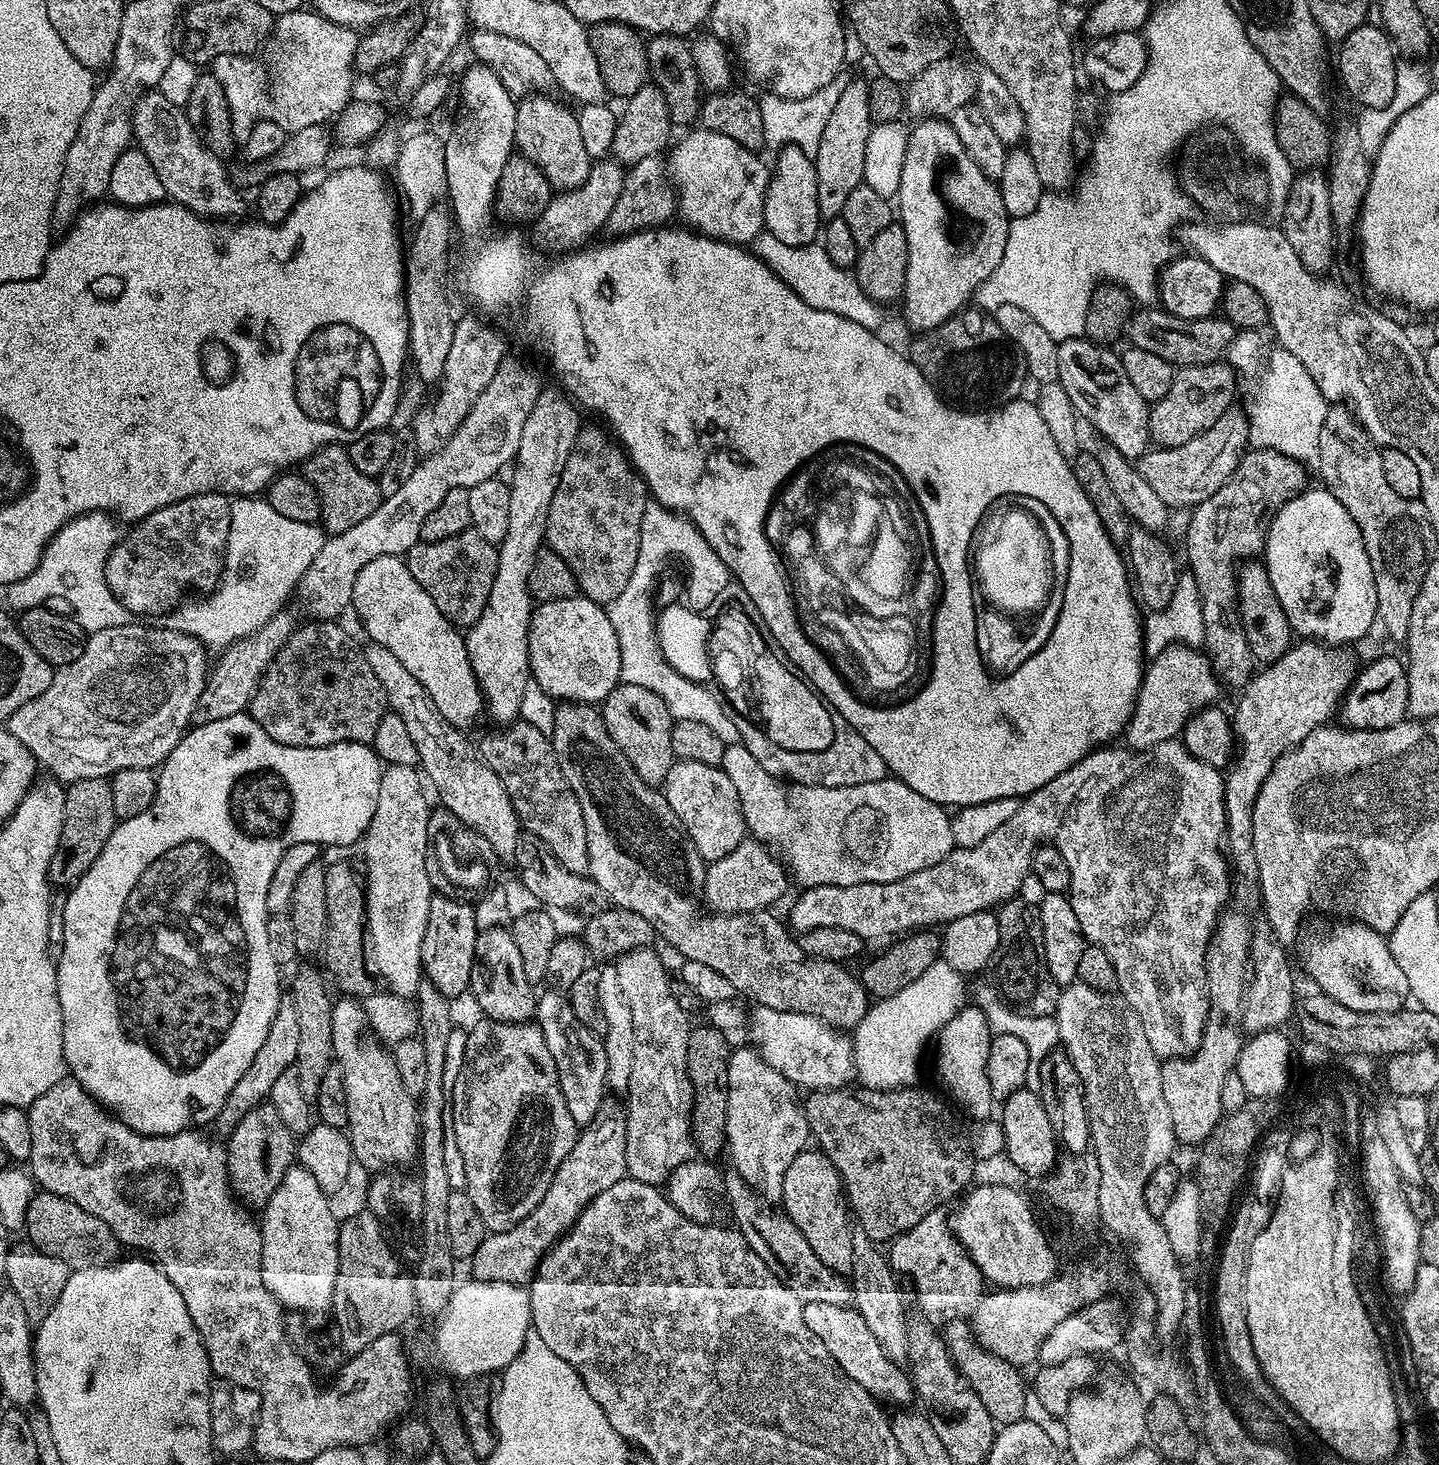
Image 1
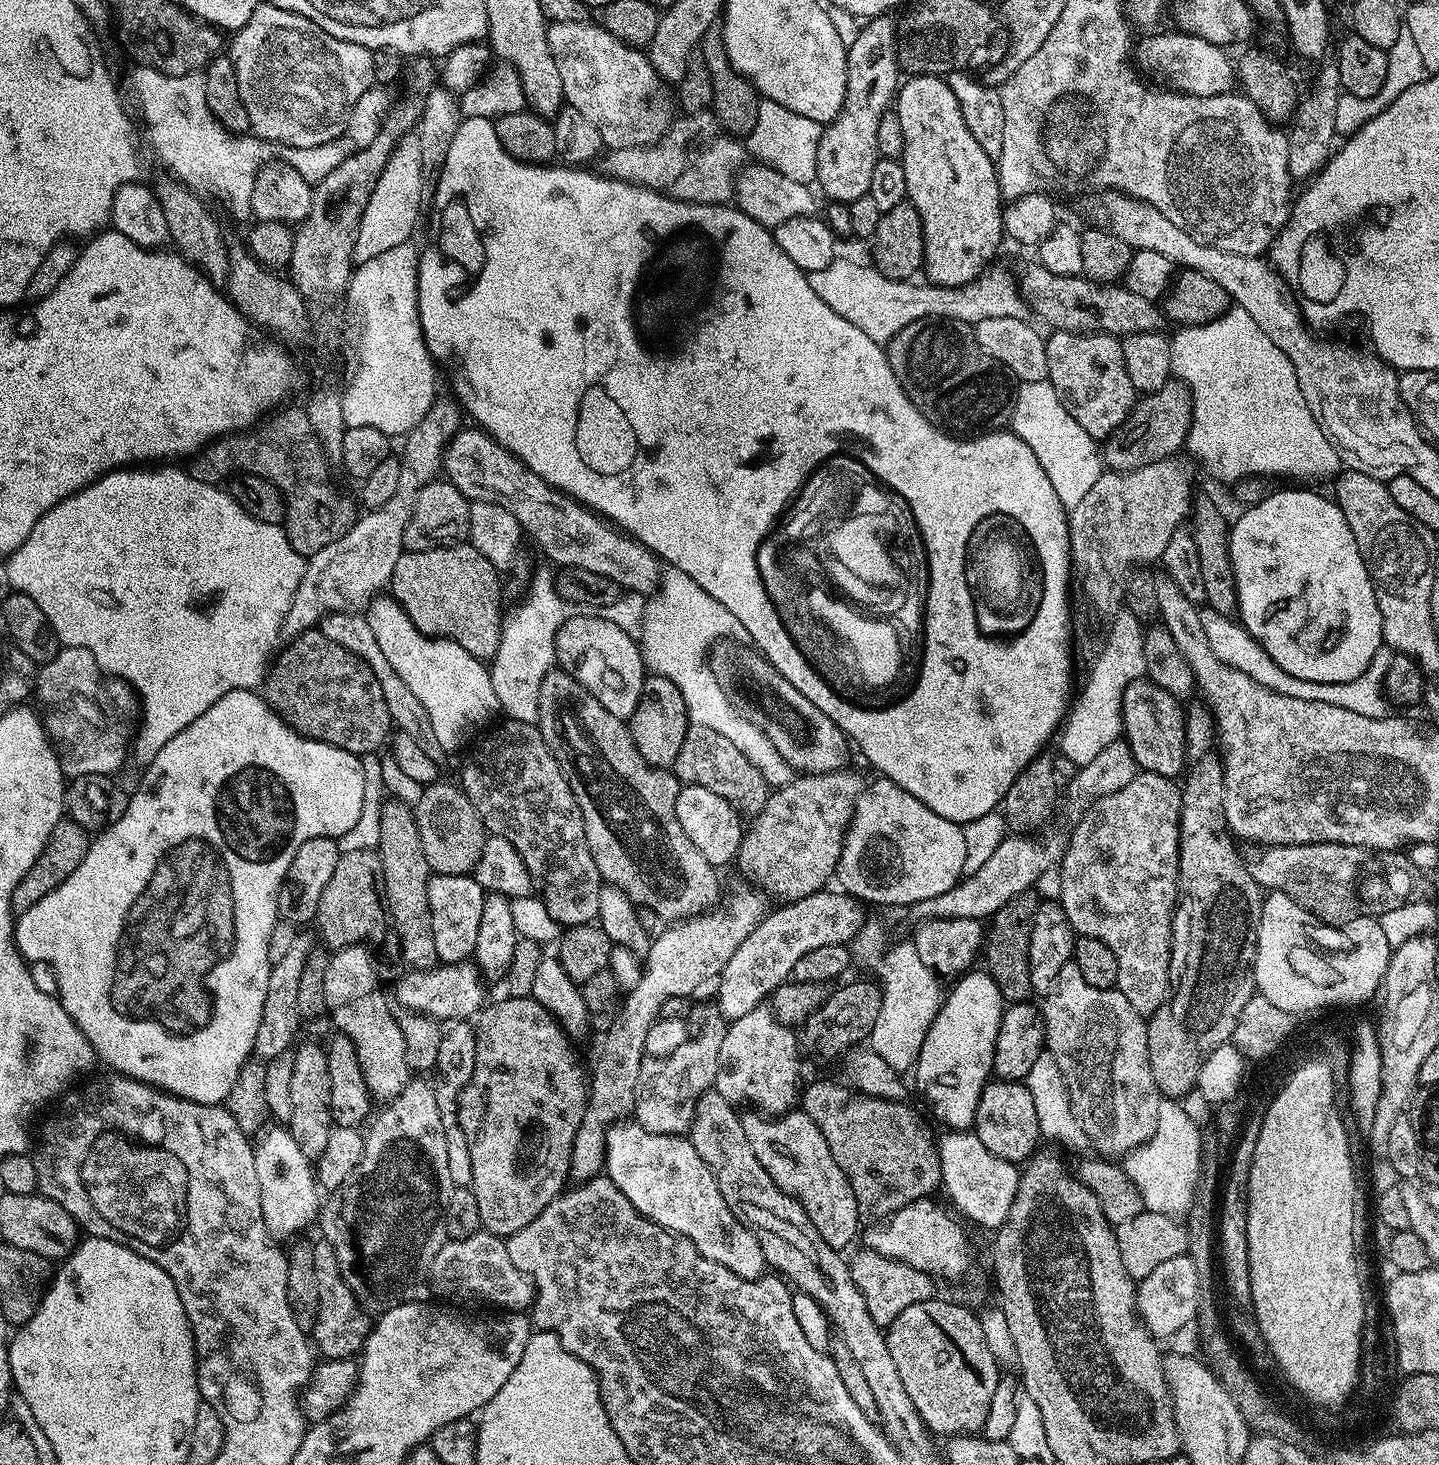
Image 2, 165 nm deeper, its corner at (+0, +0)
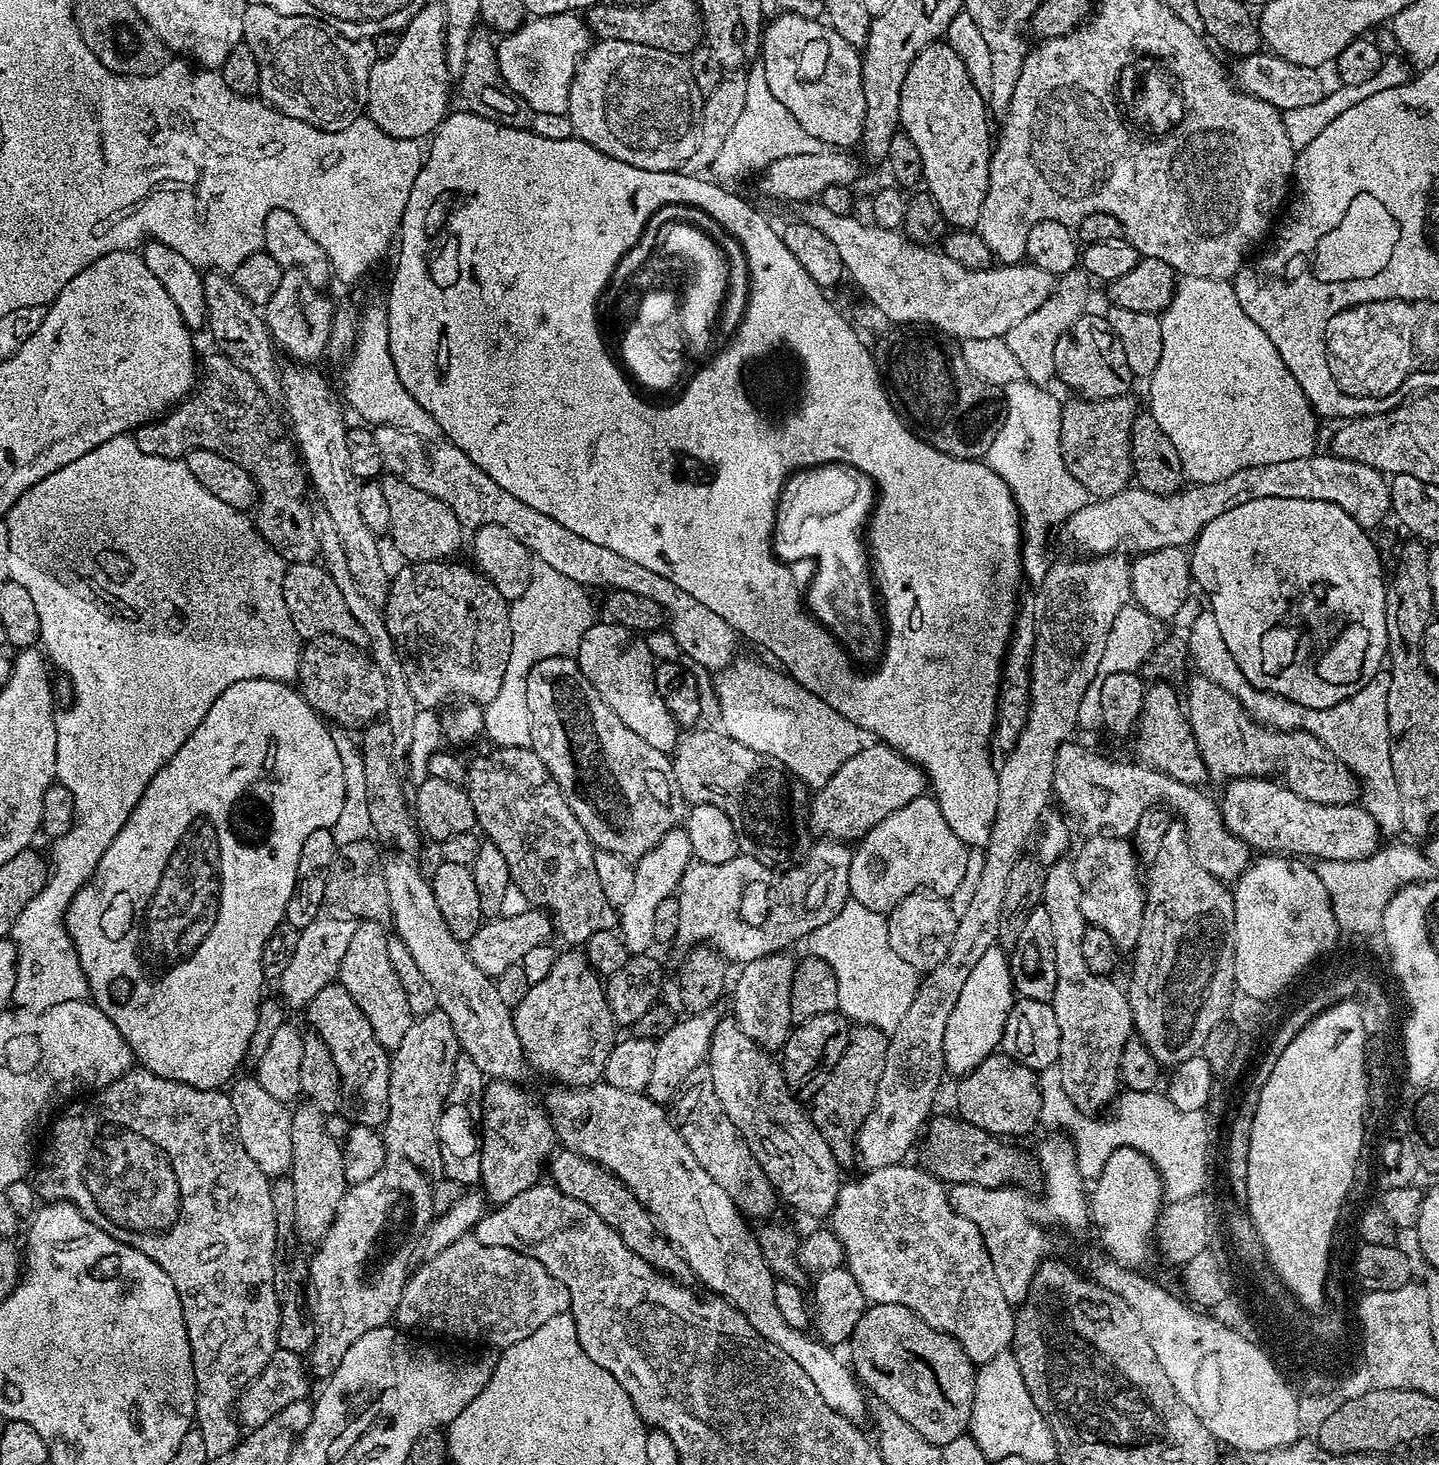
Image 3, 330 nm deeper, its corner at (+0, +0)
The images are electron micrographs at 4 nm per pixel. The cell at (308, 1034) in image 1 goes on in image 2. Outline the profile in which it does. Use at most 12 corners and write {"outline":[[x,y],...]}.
{"outline":[[301,1043],[286,1127],[319,1160],[334,1127],[330,1066],[319,1043]]}

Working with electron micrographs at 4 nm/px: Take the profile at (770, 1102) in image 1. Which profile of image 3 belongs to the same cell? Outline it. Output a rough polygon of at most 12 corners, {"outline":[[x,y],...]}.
{"outline":[[763,956],[739,969],[732,1012],[746,1038],[783,1049],[794,1027],[797,961]]}

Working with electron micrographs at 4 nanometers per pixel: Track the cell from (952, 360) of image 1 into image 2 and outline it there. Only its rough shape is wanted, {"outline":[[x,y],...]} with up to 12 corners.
{"outline":[[972,324],[886,345],[912,405],[957,438],[1007,429],[1016,393]]}

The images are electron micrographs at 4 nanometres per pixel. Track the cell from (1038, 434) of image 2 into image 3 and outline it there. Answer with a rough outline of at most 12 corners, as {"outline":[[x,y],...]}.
{"outline":[[1004,385],[986,457],[1020,511],[1021,571],[1040,589],[1045,547],[1090,502],[1061,454],[1061,400]]}

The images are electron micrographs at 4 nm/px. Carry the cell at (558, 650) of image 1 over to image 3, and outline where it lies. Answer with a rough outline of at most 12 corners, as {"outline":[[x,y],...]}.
{"outline":[[611,622],[574,659],[598,694],[654,750],[678,725],[658,694],[647,642]]}

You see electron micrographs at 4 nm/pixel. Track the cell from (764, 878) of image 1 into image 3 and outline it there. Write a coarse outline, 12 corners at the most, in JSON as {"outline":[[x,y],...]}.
{"outline":[[866,746],[815,789],[808,827],[859,842],[925,795],[924,771]]}

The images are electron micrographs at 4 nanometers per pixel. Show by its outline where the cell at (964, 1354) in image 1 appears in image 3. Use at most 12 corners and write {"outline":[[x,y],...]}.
{"outline":[[906,1306],[865,1307],[857,1381],[926,1442],[969,1431],[977,1369]]}

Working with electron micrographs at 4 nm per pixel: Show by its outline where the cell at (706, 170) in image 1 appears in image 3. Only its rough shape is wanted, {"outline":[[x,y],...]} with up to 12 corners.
{"outline":[[819,202],[803,223],[896,326],[1005,337],[1057,277],[975,272]]}

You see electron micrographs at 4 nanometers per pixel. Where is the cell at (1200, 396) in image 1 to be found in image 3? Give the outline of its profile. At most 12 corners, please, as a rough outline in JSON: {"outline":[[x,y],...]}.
{"outline":[[1131,395],[1061,410],[1066,470],[1089,497],[1133,483]]}

